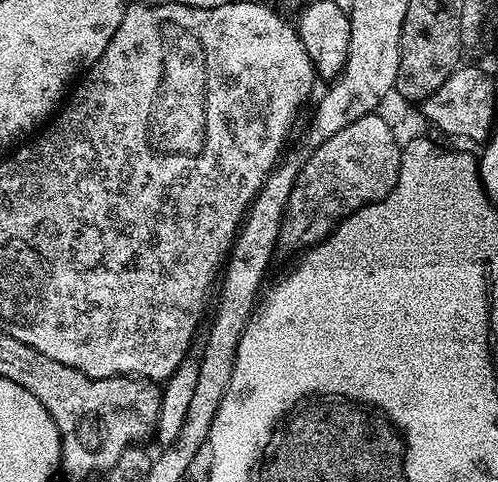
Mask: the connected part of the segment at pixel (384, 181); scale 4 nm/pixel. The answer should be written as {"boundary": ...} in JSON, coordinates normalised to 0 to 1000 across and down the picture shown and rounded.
{"boundary":[[[753,234],[695,259],[695,268],[671,276],[663,293],[647,293],[647,301],[639,301],[639,309],[631,309],[622,328],[606,342],[590,388],[582,392],[582,413],[574,417],[562,469],[560,510],[578,521],[594,521],[592,525],[608,523],[631,506],[645,504],[695,448],[775,411],[799,376],[805,311],[807,303],[781,261]]]}

